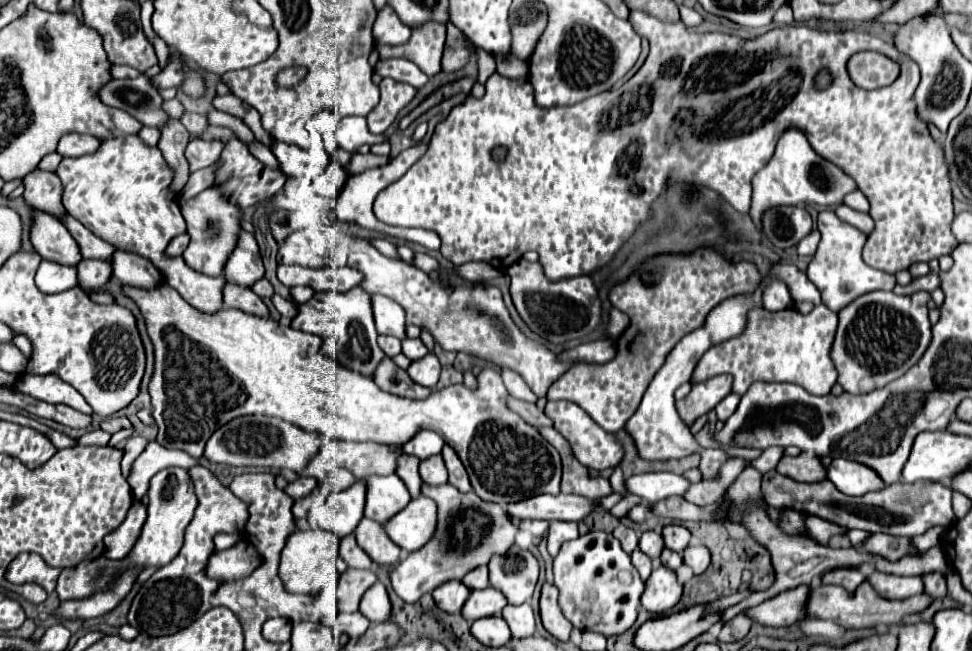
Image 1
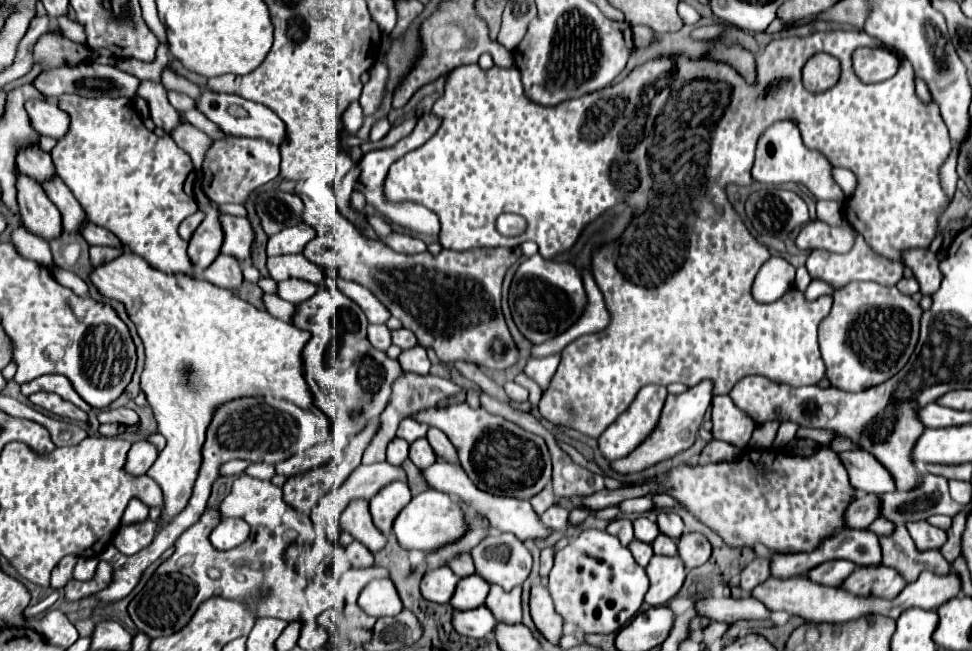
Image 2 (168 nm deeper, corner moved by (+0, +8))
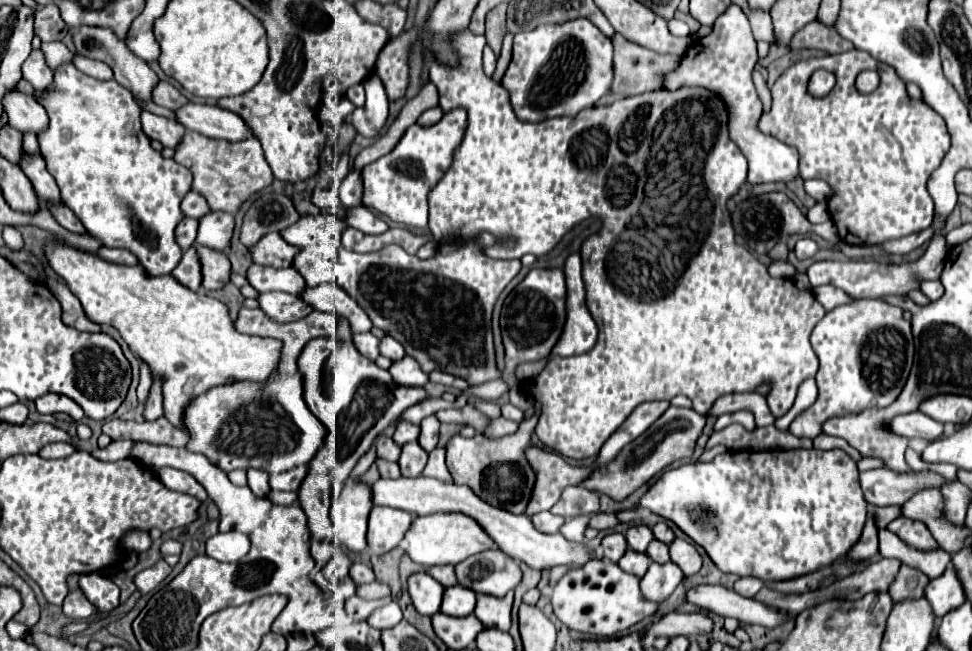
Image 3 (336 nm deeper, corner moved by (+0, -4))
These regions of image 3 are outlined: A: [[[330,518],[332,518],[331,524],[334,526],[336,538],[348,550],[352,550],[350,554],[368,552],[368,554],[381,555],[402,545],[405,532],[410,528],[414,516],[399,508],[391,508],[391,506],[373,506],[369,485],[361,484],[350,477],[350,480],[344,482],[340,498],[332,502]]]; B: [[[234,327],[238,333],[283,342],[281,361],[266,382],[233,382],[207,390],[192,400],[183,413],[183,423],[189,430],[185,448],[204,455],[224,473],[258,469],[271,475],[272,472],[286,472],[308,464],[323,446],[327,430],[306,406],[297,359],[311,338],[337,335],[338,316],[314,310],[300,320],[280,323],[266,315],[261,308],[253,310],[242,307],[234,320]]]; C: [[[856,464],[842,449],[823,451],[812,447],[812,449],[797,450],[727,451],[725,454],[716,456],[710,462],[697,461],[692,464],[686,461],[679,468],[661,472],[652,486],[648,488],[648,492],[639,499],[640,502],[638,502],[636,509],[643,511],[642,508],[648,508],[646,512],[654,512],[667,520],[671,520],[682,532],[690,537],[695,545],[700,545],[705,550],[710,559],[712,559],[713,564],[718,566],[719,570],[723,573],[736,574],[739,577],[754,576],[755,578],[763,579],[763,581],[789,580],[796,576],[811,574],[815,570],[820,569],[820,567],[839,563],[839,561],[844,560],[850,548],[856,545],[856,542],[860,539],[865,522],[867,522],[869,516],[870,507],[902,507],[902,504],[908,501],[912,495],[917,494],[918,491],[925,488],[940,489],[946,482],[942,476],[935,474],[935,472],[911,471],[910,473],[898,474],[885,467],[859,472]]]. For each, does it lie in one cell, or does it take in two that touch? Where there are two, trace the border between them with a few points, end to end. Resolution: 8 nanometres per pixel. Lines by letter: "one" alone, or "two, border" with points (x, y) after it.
A: two, border (373, 506), (369, 511), (367, 519), (366, 541), (368, 551)
B: one
C: two, border (859, 472), (858, 483), (862, 497), (870, 506)

